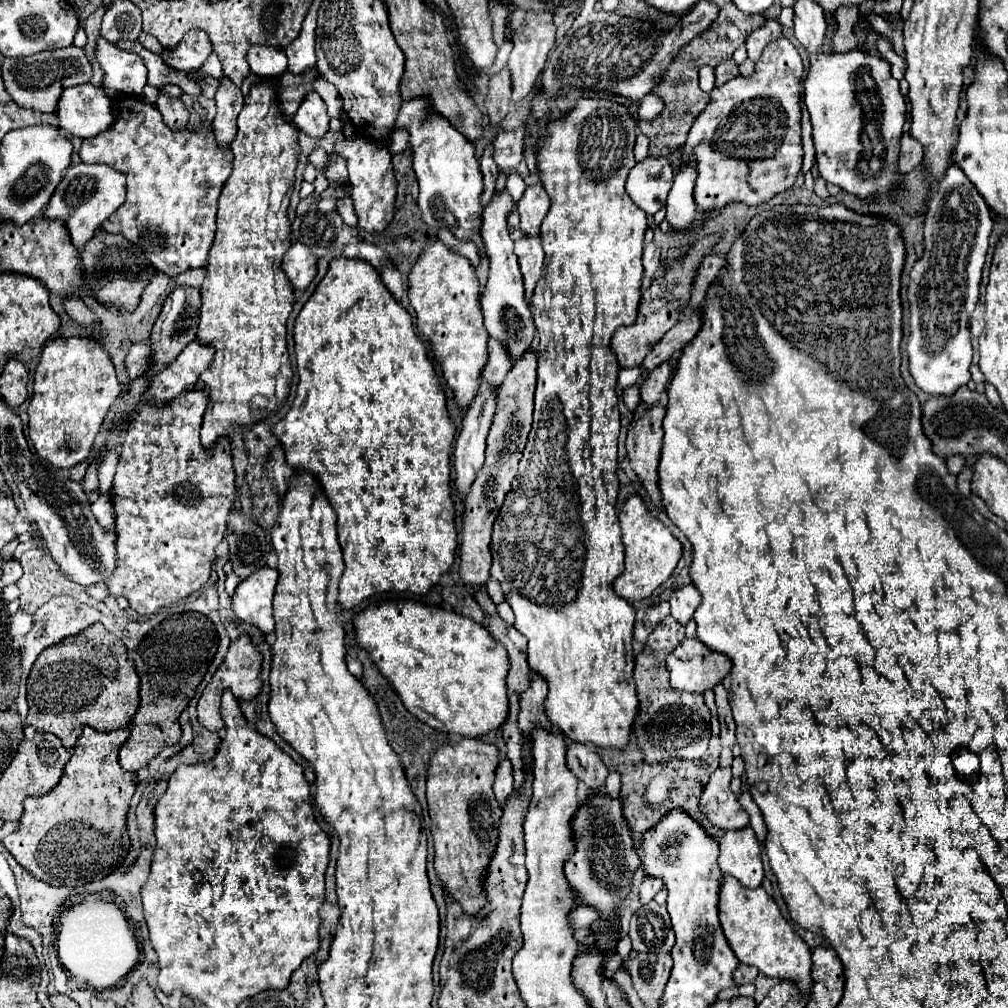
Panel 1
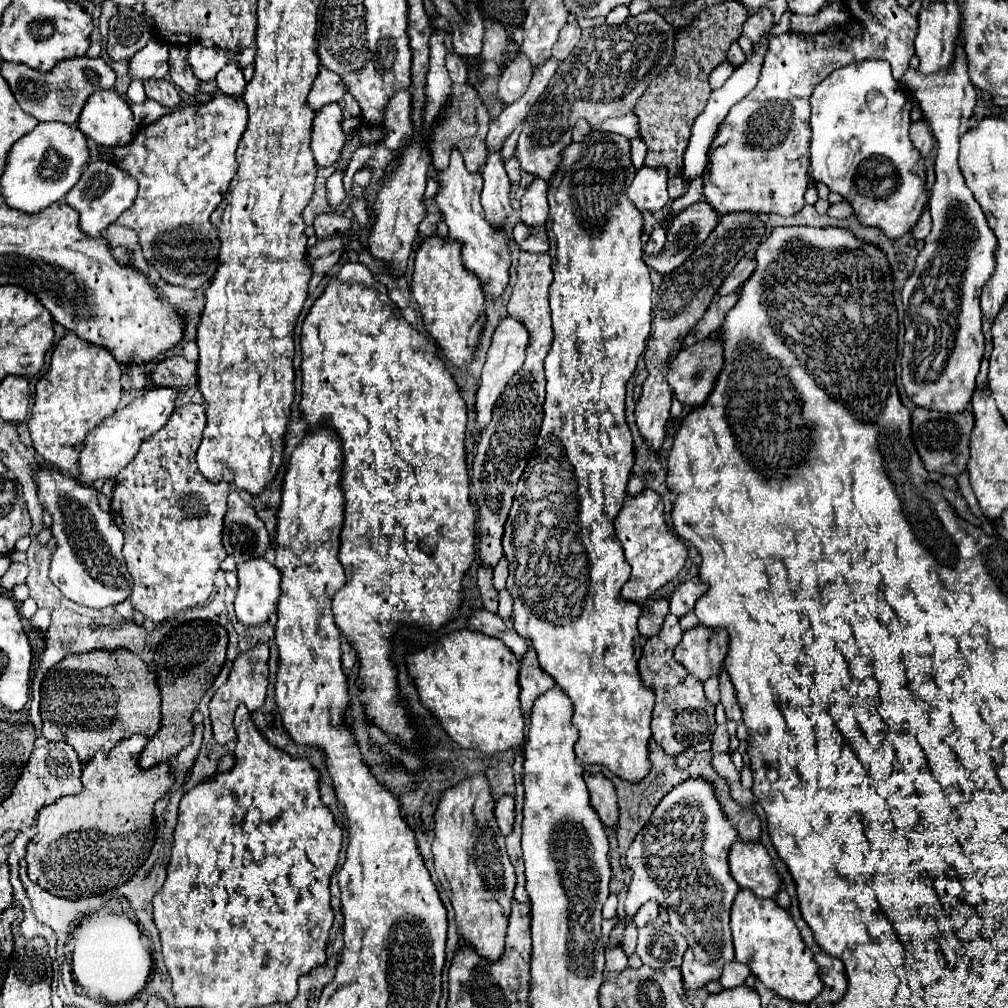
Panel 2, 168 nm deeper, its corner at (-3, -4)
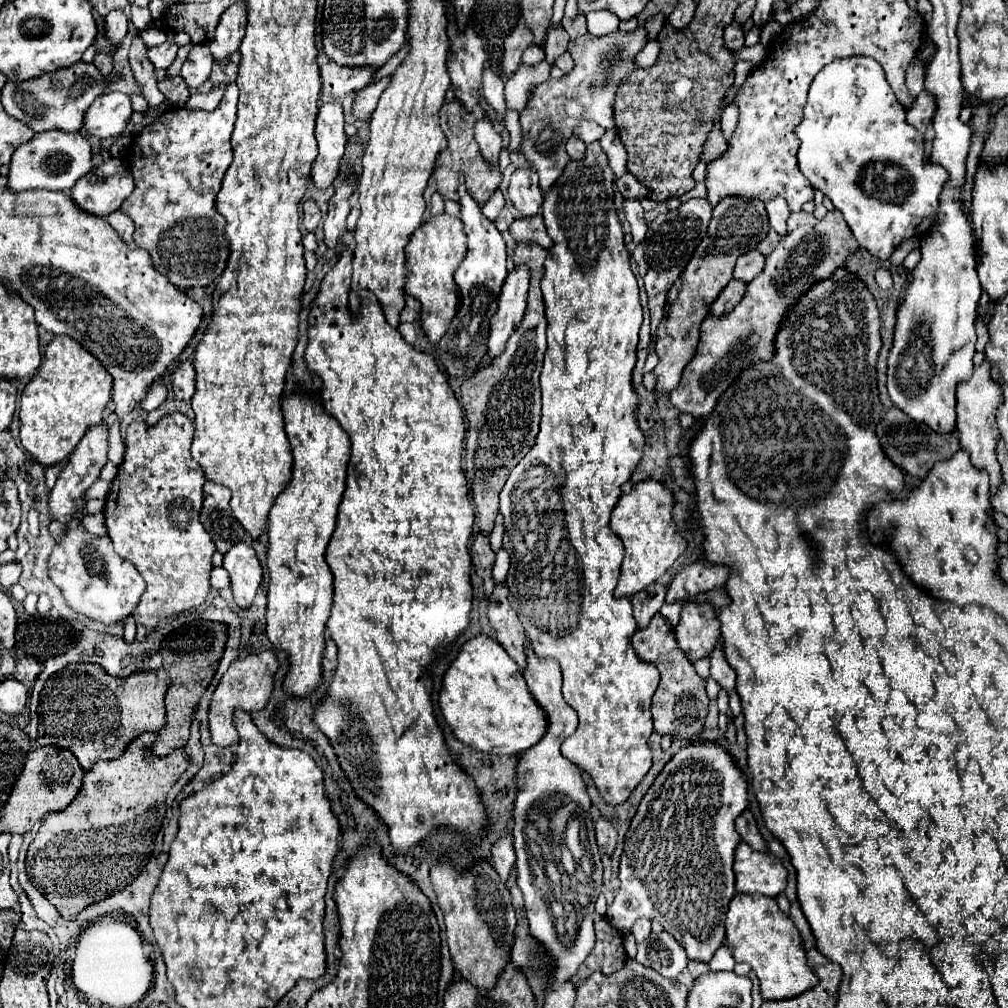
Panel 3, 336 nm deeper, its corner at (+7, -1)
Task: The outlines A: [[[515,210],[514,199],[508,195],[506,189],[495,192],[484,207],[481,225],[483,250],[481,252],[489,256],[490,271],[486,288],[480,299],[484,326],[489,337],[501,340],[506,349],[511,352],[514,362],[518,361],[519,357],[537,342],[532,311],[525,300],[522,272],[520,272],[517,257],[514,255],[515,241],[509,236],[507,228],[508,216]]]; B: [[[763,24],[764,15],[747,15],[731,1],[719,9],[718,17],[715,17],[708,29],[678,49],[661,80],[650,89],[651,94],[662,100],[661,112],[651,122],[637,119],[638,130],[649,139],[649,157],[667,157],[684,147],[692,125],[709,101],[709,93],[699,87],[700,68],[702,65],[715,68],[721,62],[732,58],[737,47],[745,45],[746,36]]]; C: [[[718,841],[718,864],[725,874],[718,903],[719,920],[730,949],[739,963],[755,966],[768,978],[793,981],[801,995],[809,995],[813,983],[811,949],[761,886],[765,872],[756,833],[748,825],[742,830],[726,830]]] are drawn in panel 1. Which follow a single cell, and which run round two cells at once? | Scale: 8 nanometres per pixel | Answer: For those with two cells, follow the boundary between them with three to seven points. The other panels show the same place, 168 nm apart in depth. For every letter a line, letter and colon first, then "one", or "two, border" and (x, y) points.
A: one
B: one
C: two, border (725, 875), (733, 875), (746, 887), (755, 888), (760, 886)

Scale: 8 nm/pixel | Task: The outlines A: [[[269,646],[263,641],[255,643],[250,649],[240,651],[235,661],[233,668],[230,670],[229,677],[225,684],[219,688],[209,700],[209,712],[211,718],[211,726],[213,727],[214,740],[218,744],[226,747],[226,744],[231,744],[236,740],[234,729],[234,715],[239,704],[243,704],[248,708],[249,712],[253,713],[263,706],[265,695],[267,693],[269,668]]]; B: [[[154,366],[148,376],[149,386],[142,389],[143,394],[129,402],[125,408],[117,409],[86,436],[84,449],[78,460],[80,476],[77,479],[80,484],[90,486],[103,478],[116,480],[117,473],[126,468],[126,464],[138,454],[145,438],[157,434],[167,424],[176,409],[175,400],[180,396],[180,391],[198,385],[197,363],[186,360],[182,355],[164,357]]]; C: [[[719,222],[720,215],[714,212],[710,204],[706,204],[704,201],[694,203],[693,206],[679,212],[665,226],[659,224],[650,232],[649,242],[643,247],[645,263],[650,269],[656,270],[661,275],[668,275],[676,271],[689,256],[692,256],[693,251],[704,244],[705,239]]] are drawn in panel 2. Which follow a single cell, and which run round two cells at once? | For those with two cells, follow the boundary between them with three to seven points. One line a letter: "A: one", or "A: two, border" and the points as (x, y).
A: one
B: two, border (149, 385), (169, 385), (179, 391)
C: two, border (665, 226), (665, 242), (660, 251), (652, 255), (644, 255)

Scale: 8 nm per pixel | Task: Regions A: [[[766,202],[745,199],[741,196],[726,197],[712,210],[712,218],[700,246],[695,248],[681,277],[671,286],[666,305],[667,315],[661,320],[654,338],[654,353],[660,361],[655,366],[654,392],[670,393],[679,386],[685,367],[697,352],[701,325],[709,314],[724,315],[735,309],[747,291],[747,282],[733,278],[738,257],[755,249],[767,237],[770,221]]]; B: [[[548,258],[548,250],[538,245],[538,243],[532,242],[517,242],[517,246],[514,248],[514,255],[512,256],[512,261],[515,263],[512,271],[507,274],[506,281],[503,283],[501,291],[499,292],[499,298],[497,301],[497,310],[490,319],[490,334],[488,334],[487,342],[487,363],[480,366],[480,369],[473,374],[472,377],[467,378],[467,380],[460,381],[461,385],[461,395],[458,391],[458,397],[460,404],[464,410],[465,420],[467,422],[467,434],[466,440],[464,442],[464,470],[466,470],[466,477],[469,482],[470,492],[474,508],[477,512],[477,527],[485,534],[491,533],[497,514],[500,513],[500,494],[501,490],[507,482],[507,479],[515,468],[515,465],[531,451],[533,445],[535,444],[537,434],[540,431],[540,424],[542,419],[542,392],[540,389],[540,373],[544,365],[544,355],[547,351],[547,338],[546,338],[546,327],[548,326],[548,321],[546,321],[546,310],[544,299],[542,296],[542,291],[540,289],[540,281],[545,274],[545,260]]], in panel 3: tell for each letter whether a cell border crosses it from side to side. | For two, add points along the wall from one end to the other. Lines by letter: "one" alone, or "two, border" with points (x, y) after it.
A: two, border (734, 278), (720, 291), (710, 305), (710, 313)
B: two, border (515, 264), (522, 263), (529, 270), (525, 309), (503, 351), (487, 361)

